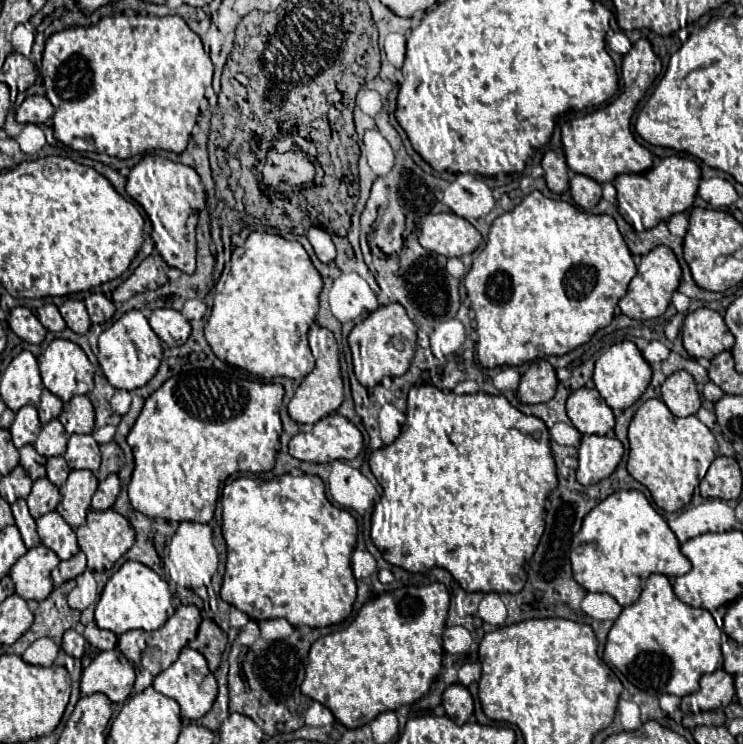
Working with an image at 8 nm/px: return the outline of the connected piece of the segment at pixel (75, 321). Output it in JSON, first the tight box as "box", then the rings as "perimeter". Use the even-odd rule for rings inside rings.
{"box":[60,298,90,334],"perimeter":[[[66,298],[62,304],[60,304],[60,314],[64,316],[66,324],[70,330],[78,332],[78,334],[86,334],[88,328],[90,328],[90,318],[88,318],[88,312],[86,312],[86,306],[82,300],[76,300],[76,298]]]}

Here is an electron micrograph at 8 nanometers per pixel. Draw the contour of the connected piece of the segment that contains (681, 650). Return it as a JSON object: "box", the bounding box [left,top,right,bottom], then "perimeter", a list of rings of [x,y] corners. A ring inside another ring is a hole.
{"box":[604,574,722,696],"perimeter":[[[652,574],[644,584],[638,602],[622,608],[620,616],[610,628],[604,648],[604,662],[616,666],[628,678],[628,682],[648,694],[660,696],[666,692],[686,696],[698,690],[698,682],[704,674],[710,674],[722,666],[721,634],[722,630],[716,626],[708,610],[680,602],[672,590],[670,580],[664,574]]]}

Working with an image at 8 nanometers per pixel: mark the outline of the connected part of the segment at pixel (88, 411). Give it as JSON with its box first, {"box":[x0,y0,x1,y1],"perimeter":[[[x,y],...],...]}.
{"box":[60,396,94,434],"perimeter":[[[72,396],[60,414],[60,422],[68,434],[90,434],[94,430],[94,408],[88,396]]]}

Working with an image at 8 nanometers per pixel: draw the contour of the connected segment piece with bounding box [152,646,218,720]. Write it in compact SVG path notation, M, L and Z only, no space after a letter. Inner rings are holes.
M188 646L180 652L178 660L170 668L166 668L164 672L160 672L154 678L152 688L158 690L160 694L168 696L168 698L174 698L182 708L182 718L186 718L186 720L200 720L212 708L214 698L218 694L216 678L208 670L208 664L206 664L204 656L200 656L200 652L196 652L196 650L188 648Z

